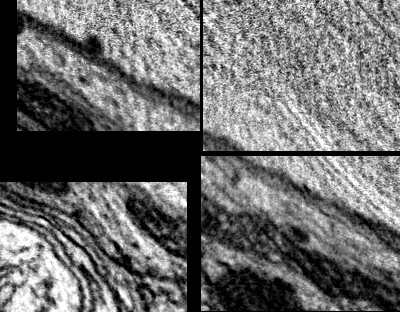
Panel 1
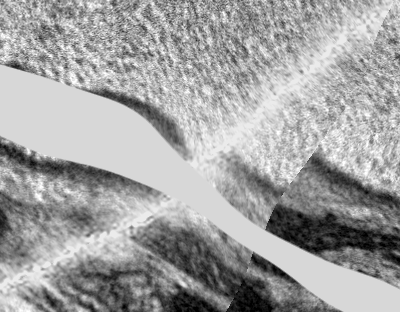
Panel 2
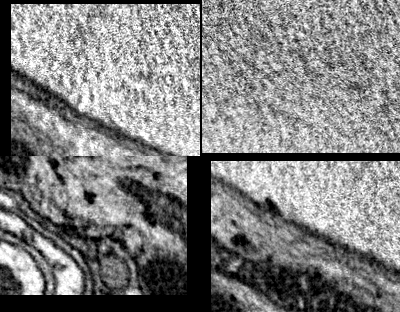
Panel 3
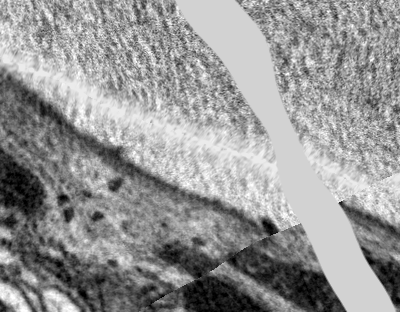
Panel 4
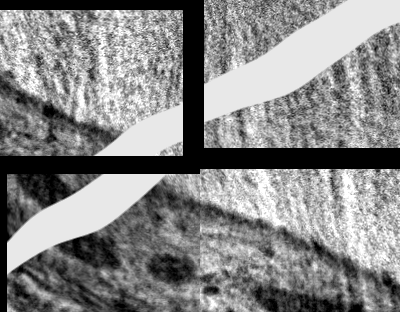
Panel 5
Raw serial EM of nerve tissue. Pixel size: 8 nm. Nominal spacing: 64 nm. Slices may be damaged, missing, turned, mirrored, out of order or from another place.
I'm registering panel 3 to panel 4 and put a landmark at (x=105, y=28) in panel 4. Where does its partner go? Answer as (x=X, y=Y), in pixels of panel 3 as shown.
(x=140, y=19)

